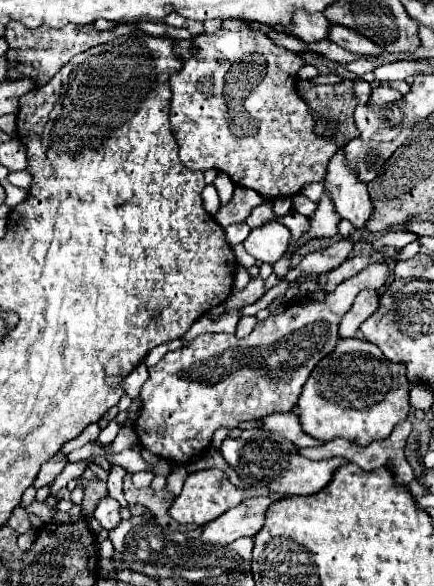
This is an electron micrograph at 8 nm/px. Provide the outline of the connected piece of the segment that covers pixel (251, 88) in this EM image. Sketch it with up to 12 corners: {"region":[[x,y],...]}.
{"region":[[246,20],[178,40],[186,168],[266,200],[338,152],[296,90],[304,60]]}

